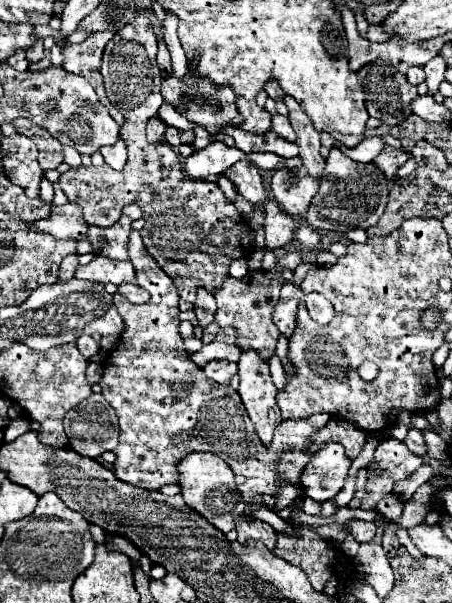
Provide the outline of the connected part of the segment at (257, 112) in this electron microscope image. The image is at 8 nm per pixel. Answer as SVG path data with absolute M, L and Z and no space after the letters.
M237 98L237 110L245 118L241 124L241 130L253 132L253 134L263 134L271 130L271 114L263 106L257 106L257 102Z

